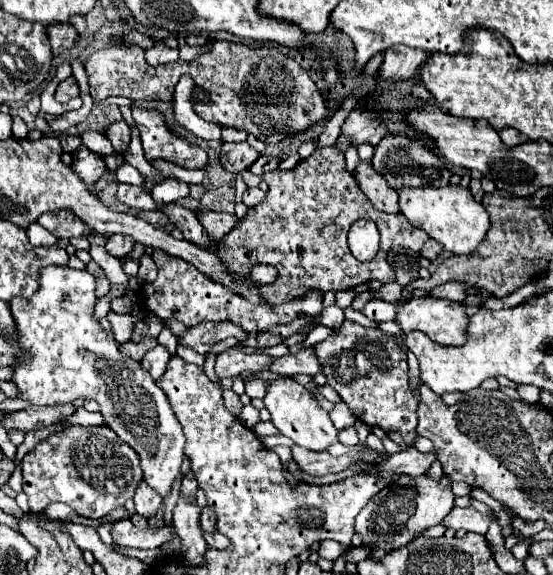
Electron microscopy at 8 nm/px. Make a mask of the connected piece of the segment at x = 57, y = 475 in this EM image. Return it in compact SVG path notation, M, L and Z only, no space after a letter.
M68 425L64 431L56 431L48 439L38 441L22 461L22 475L24 493L28 495L32 511L42 511L50 503L60 501L88 519L102 519L110 511L124 507L142 483L138 453L120 441L106 425Z

